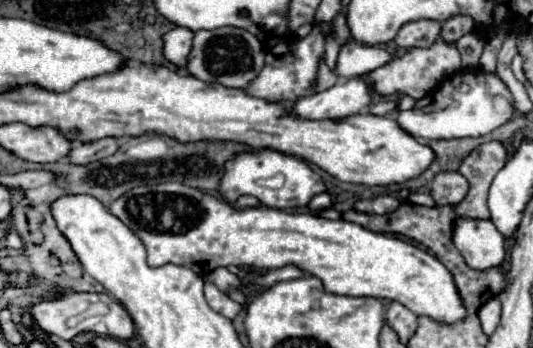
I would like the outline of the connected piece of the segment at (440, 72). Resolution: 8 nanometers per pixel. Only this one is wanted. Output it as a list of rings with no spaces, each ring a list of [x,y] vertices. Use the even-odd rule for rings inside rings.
[[[436,40],[430,48],[412,48],[404,56],[398,56],[392,62],[388,62],[388,66],[382,66],[380,70],[374,70],[364,78],[372,78],[372,82],[376,82],[376,92],[382,96],[392,96],[400,92],[412,96],[414,100],[420,100],[428,92],[432,92],[440,84],[440,80],[456,74],[458,70],[460,70],[460,52],[456,44]]]

